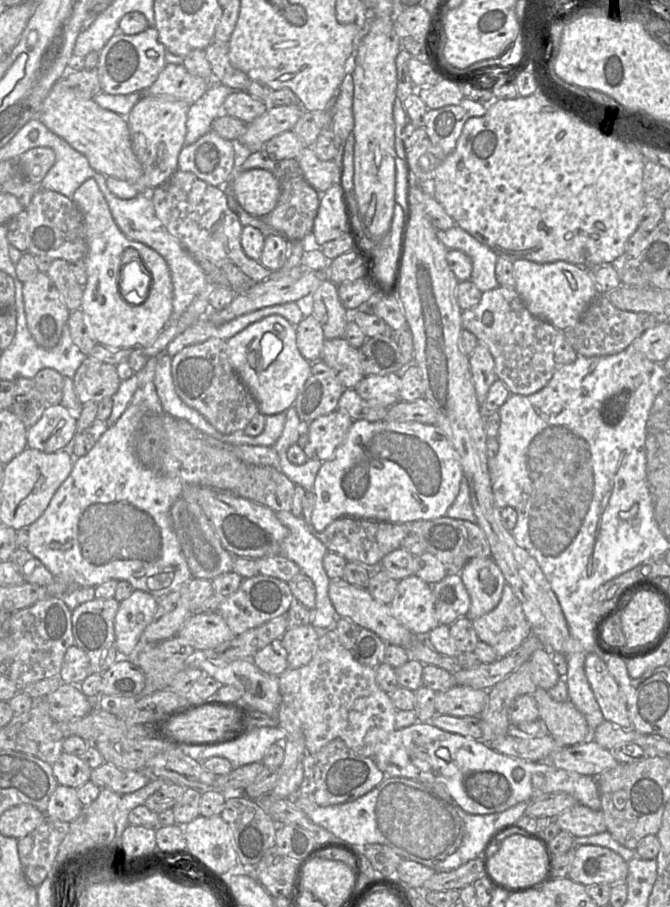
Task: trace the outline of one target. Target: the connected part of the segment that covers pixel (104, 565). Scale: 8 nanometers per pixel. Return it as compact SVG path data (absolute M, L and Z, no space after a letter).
M157 356L148 358L144 368L138 372L139 386L125 412L115 424L100 429L97 442L86 455L74 459L70 475L58 488L41 517L28 527L29 543L26 549L46 566L55 577L55 580L69 581L75 586L70 592L60 597L71 610L74 610L82 603L95 599L95 587L108 580L125 580L129 582L134 589L147 592L159 600L168 593L179 591L184 584L193 579L171 519L171 507L181 496L186 484L178 477L161 474L144 465L137 455L137 441L142 430L143 418L147 415L165 413L154 383L157 362Z

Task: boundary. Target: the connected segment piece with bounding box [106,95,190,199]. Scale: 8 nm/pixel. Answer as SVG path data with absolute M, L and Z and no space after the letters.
M144 95L125 117L133 151L143 167L143 174L135 184L107 177L110 191L121 199L131 199L140 192L151 192L166 182L178 169L178 157L185 146L187 115L190 104L173 98Z

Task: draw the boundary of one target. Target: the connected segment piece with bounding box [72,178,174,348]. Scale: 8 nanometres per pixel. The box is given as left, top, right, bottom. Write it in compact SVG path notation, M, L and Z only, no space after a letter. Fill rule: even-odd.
M90 178L83 182L75 191L72 200L82 212L87 242L87 254L84 258L87 282L83 287L84 294L81 310L88 318L95 340L97 343L109 348L149 345L172 319L174 291L171 272L166 260L154 249L141 242L129 239L120 230L95 179ZM133 259L139 259L144 267L150 272L151 276L150 293L142 304L139 300L135 299L142 298L140 294L136 294L136 291L126 293L122 288L126 263Z

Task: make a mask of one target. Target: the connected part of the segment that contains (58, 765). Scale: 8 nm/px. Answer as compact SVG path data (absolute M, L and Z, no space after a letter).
M63 752L52 765L59 785L78 789L90 781L92 770L82 758Z

